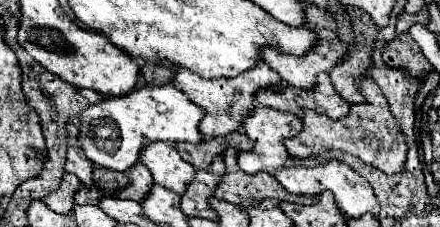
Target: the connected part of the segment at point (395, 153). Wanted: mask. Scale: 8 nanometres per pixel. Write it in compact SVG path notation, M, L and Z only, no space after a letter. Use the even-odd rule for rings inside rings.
M360 76L358 80L354 80L354 84L362 92L364 102L350 104L350 112L344 118L330 120L324 114L302 108L302 112L298 114L298 118L302 120L302 130L294 138L284 140L288 152L298 158L308 158L320 150L342 150L342 152L348 152L348 154L364 160L366 164L370 164L374 168L380 168L386 174L400 172L404 168L404 160L406 160L406 142L398 128L398 122L394 120L394 116L388 110L386 98L382 96L382 92L374 84L374 80L370 80L366 76Z

